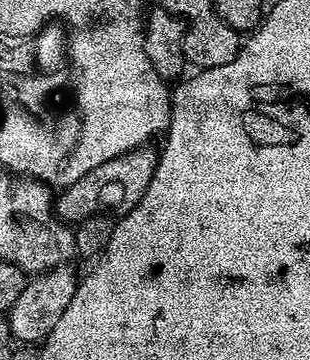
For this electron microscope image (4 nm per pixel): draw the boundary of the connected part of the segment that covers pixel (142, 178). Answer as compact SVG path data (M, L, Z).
M144 145L138 147L136 151L127 151L123 156L98 165L97 169L92 169L72 185L64 186L64 191L60 195L58 192L53 203L56 215L68 225L93 219L104 213L110 213L115 217L128 215L139 204L141 197L145 197L149 181L153 181L153 173L157 169L159 160L159 151L153 148L154 146Z

